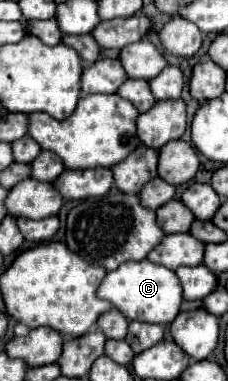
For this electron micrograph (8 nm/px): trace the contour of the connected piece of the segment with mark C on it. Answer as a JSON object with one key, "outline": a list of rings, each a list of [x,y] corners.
{"outline":[[[149,259],[123,263],[115,271],[109,271],[103,283],[99,285],[97,295],[101,299],[111,301],[131,321],[139,319],[145,323],[159,323],[159,325],[171,325],[177,313],[181,311],[181,303],[183,303],[183,287],[175,271],[157,265]]]}

